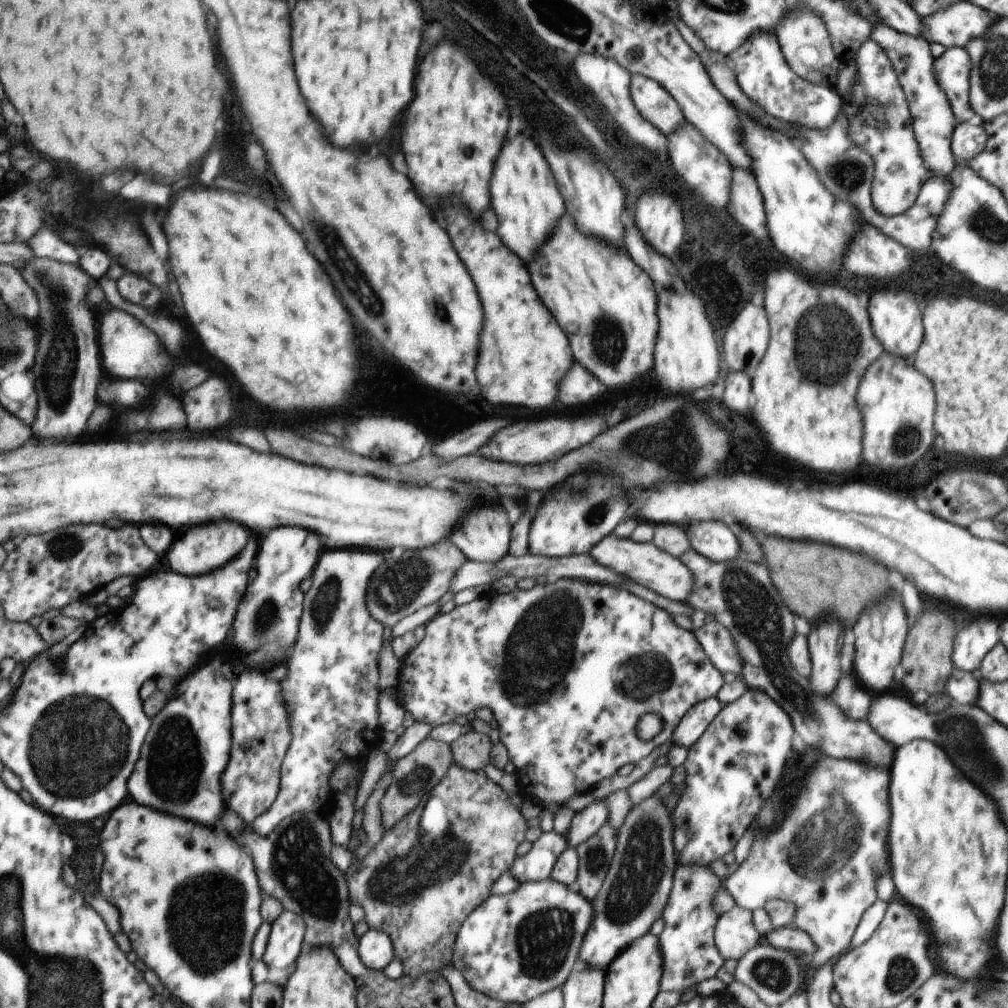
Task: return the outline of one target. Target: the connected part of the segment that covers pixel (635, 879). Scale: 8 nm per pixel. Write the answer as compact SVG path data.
M656 795L632 805L617 832L615 854L599 894L591 901L592 924L582 941L577 960L602 971L663 915L667 894L671 894L671 876L676 870L674 844L671 844L674 824L669 820L669 810Z

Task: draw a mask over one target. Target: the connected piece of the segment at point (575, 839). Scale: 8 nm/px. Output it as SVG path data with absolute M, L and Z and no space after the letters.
M598 801L578 813L574 813L566 832L562 834L567 848L575 849L578 844L593 836L608 817L607 808L603 802Z

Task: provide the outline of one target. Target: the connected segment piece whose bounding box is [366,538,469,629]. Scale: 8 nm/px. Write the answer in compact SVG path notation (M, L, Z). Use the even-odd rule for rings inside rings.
M447 538L439 544L431 544L421 550L403 550L399 558L383 560L373 572L366 591L366 607L373 618L391 629L421 606L437 602L445 592L456 571L465 563L466 556Z

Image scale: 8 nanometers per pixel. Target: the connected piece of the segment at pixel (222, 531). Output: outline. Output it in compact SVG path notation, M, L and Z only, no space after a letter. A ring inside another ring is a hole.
M217 520L205 526L195 526L185 534L185 538L179 538L171 546L167 554L168 564L171 564L175 572L181 572L187 576L213 572L231 562L247 546L247 542L249 542L249 530L233 520Z

